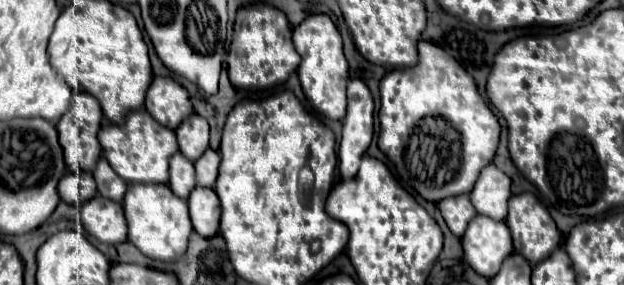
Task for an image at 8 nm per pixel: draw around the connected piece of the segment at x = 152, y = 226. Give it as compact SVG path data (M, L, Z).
M128 185L122 205L128 221L128 241L134 243L144 255L174 261L186 251L188 237L192 233L188 203L176 197L168 185Z

